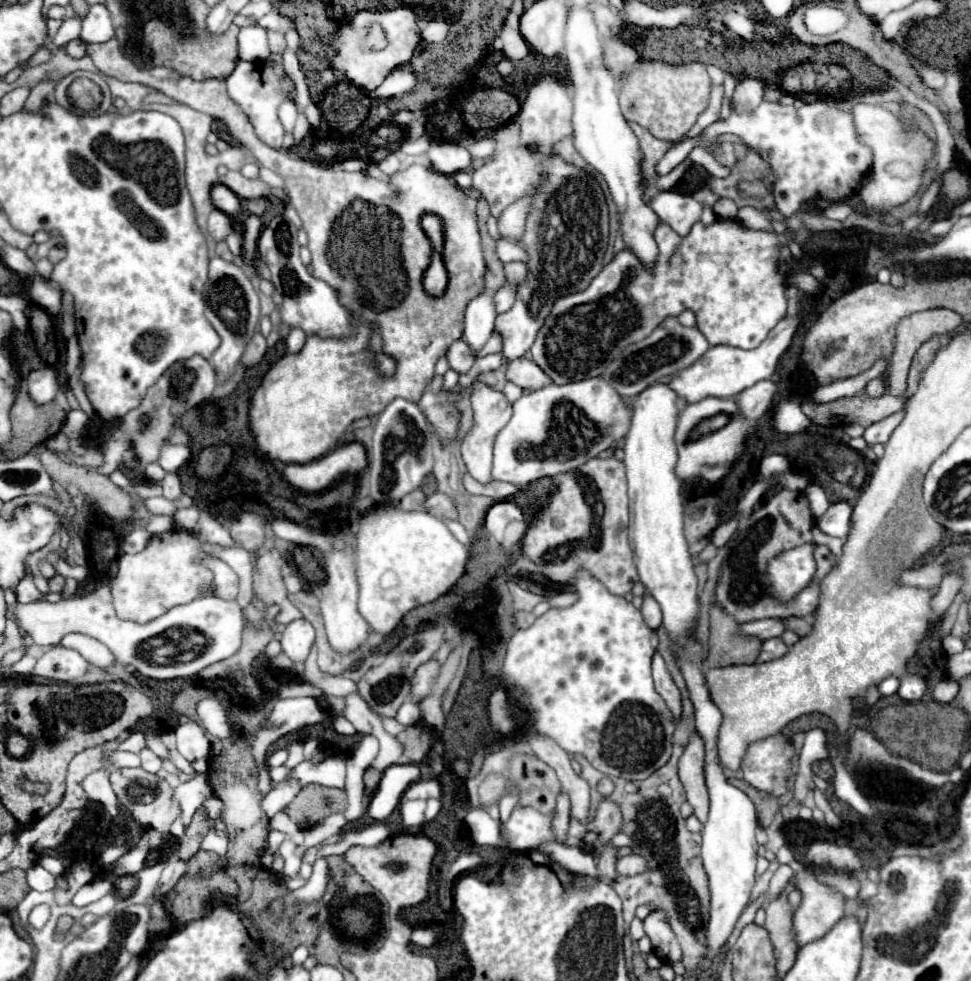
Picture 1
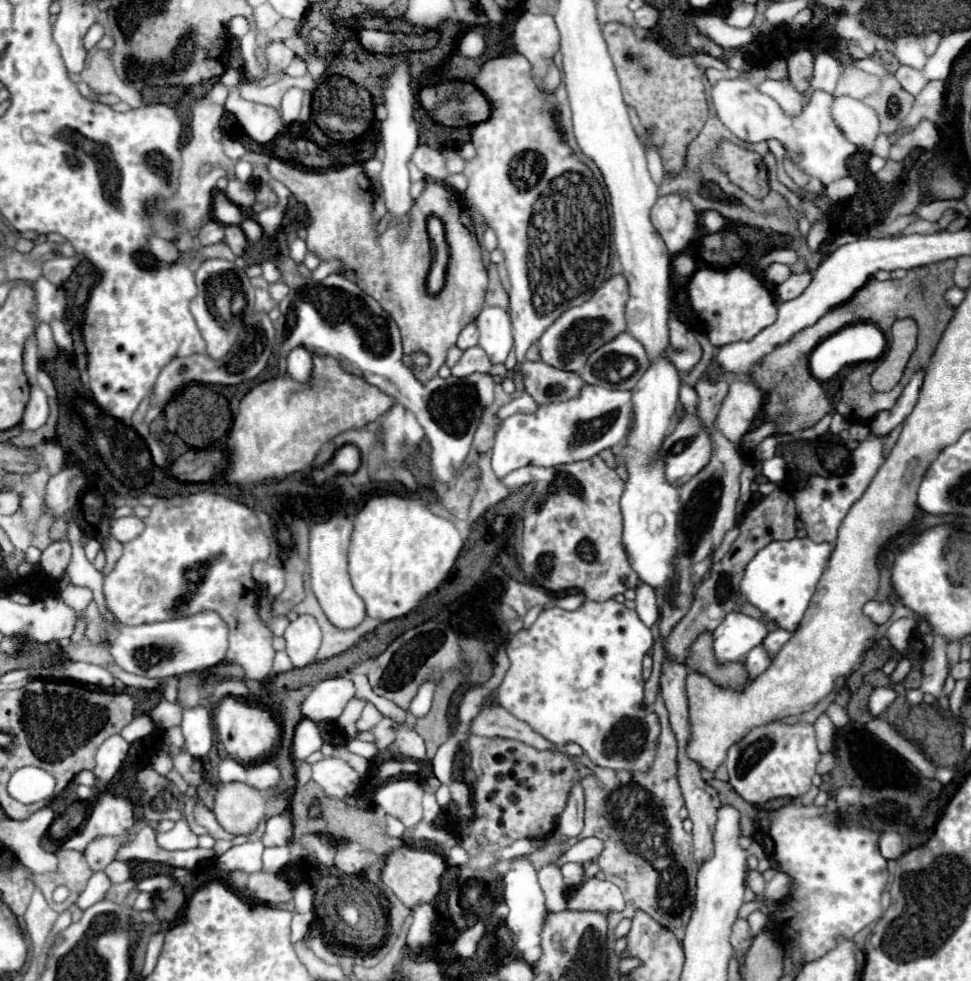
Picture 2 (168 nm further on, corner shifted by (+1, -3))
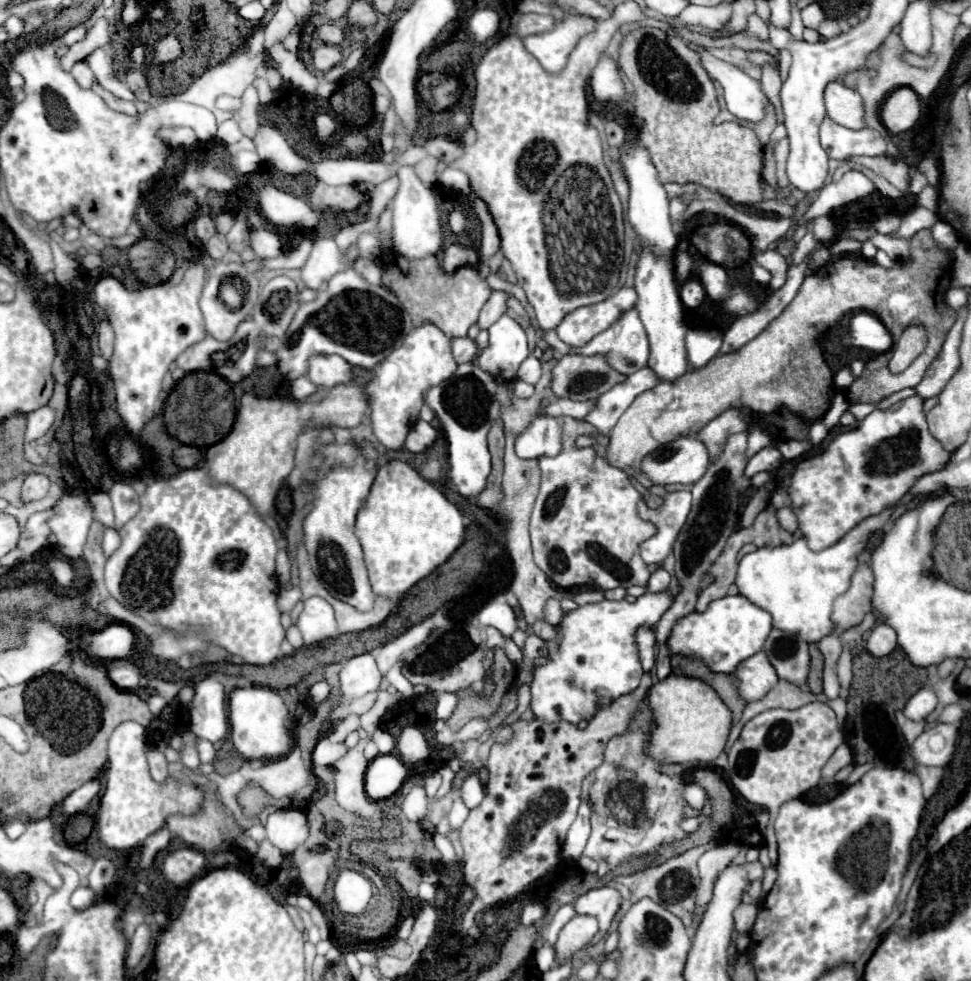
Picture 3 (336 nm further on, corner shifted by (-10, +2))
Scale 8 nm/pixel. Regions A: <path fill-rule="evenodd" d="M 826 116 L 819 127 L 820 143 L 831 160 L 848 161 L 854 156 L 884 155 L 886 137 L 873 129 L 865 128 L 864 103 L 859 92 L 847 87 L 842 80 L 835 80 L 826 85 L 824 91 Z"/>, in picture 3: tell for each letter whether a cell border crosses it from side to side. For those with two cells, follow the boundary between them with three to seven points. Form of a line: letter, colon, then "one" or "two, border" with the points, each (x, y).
A: two, border (827, 117), (852, 129), (864, 128)

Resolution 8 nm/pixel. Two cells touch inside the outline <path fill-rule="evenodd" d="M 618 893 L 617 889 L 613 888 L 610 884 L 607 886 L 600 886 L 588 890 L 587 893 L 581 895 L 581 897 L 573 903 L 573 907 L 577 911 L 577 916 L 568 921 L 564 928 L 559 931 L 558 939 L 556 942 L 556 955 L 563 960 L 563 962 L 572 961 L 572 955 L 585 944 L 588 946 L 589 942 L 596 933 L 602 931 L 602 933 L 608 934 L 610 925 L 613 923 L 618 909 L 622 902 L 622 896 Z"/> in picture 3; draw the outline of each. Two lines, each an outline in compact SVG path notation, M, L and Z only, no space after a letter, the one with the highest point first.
M610 884L588 890L573 903L577 914L595 917L599 931L608 934L622 902L622 896Z
M577 914L559 931L555 948L556 955L564 963L572 961L574 959L572 955L582 945L588 946L591 939L593 939L592 937L598 932L599 923L595 917Z

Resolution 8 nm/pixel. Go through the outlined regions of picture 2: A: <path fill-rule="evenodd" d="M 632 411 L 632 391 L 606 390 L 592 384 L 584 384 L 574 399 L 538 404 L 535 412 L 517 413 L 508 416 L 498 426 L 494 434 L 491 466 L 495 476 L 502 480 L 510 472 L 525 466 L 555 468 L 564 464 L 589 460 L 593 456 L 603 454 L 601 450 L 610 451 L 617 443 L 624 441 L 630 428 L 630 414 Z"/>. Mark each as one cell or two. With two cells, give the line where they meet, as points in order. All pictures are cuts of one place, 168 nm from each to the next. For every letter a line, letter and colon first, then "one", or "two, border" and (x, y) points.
A: one

